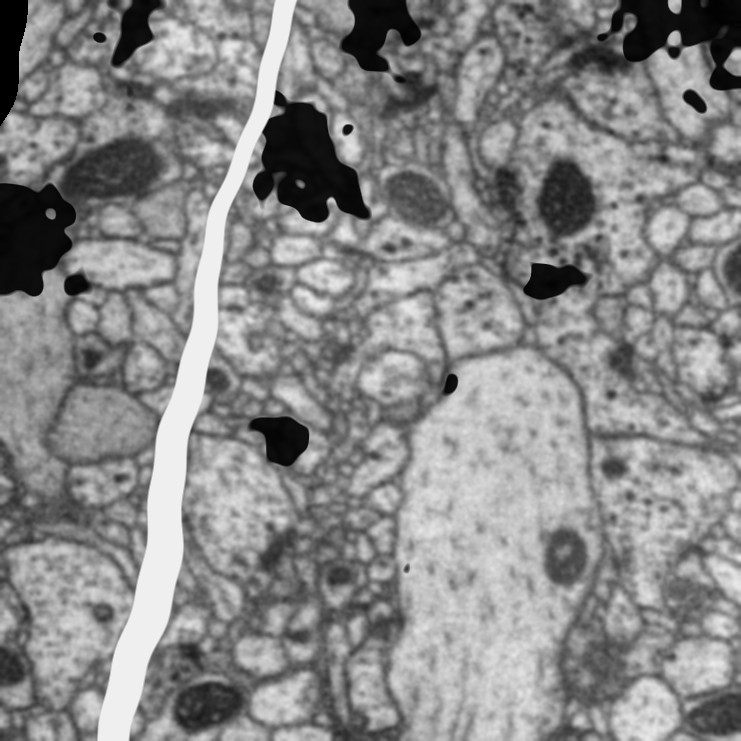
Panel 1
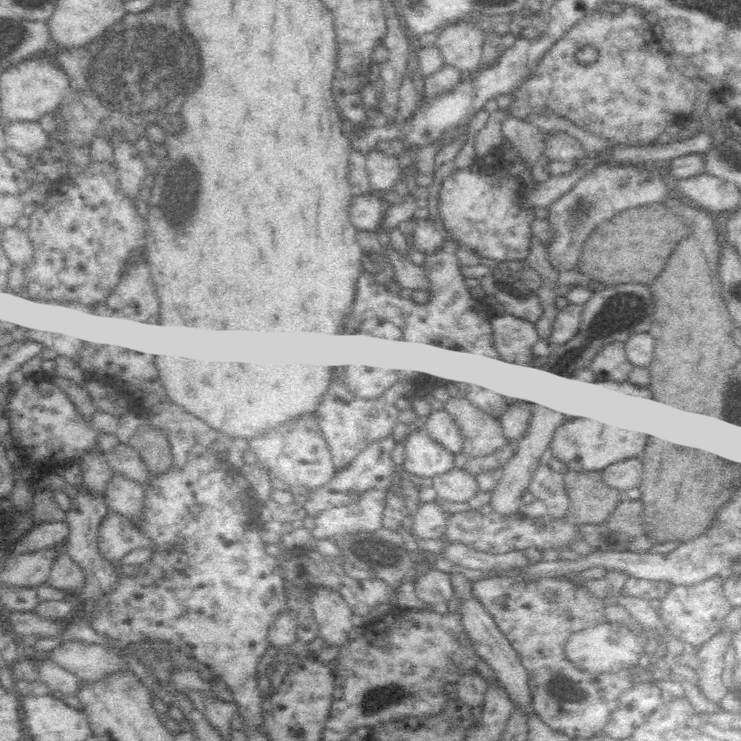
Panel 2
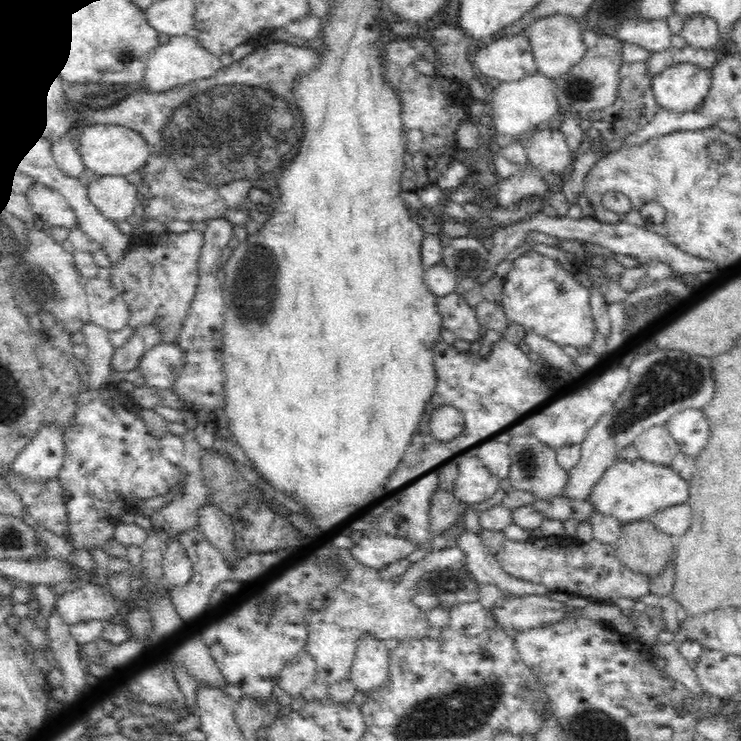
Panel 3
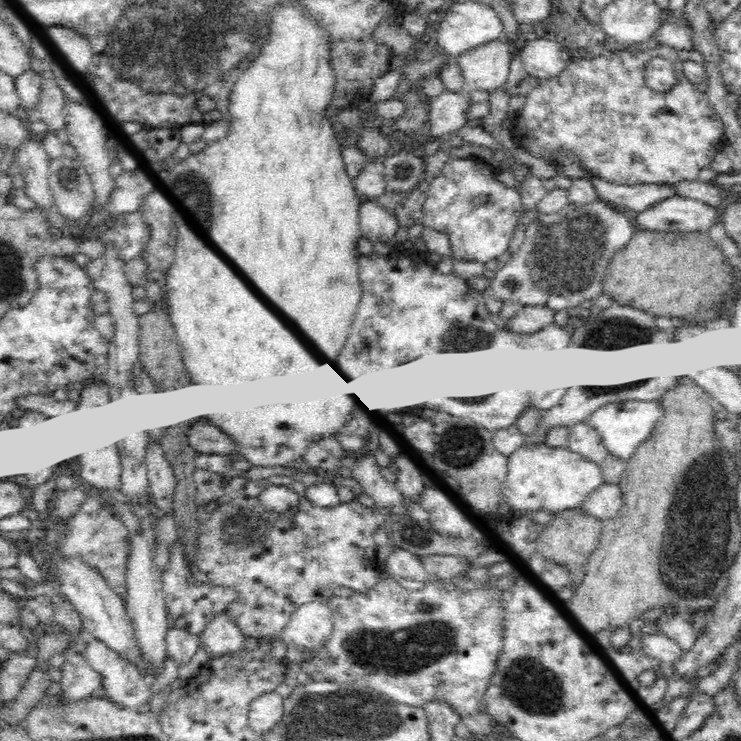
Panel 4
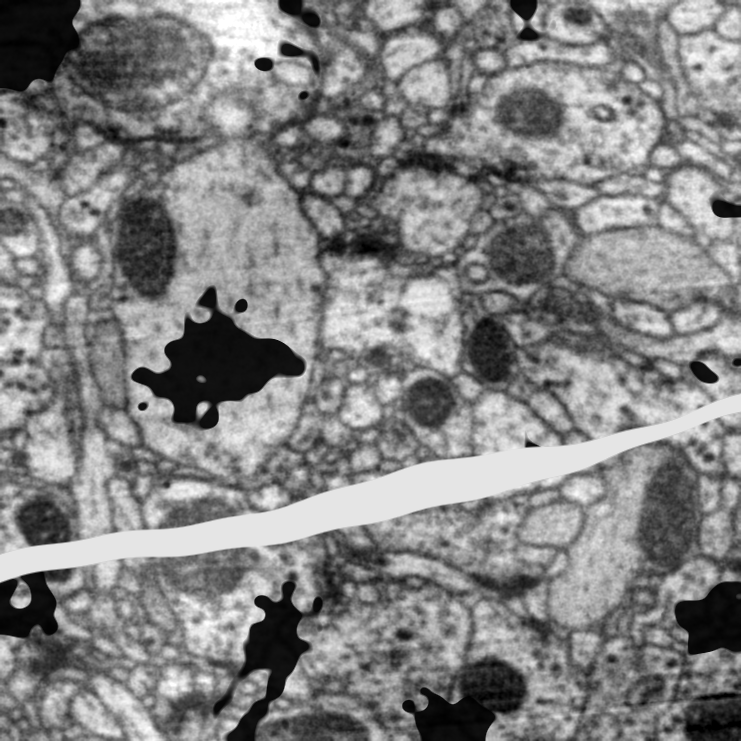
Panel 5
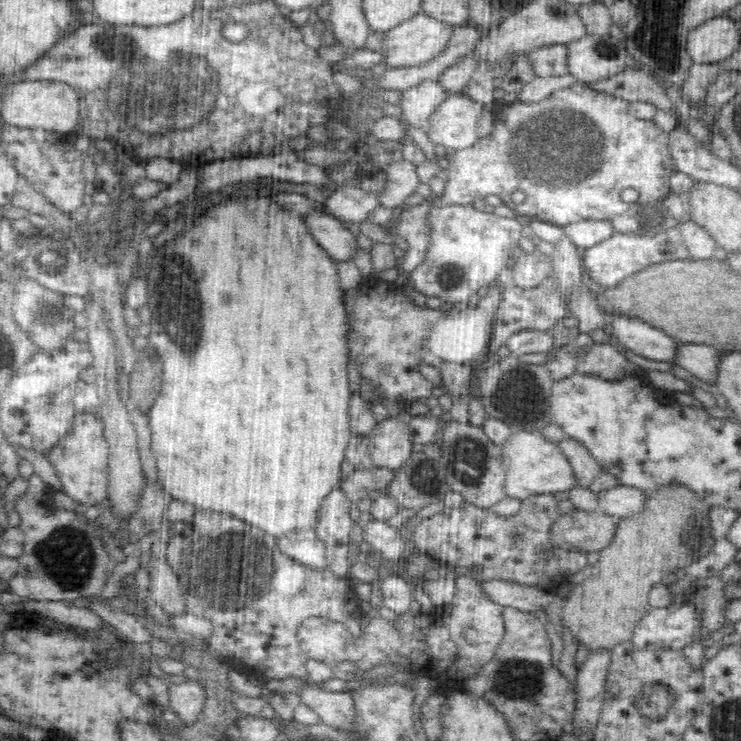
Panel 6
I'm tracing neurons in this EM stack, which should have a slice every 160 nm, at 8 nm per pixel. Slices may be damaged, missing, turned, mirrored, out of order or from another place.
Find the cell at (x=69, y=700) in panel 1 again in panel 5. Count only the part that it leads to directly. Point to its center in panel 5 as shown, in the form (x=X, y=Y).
(x=534, y=123)

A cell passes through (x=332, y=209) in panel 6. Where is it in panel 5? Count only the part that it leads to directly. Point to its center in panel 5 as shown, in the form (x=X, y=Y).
(x=331, y=183)

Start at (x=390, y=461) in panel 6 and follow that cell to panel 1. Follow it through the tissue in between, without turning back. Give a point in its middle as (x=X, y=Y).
(x=329, y=276)

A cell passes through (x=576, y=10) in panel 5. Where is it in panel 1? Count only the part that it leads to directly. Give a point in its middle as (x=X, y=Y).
(x=90, y=712)

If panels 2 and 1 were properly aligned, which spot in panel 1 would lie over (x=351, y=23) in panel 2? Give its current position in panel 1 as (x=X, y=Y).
(x=384, y=686)

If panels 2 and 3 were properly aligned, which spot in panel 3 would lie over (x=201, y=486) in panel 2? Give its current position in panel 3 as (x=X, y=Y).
(x=269, y=533)

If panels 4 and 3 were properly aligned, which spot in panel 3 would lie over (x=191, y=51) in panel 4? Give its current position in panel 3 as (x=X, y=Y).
(x=245, y=144)

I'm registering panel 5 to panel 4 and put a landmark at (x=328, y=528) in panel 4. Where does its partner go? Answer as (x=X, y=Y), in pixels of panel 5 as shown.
(x=286, y=558)

